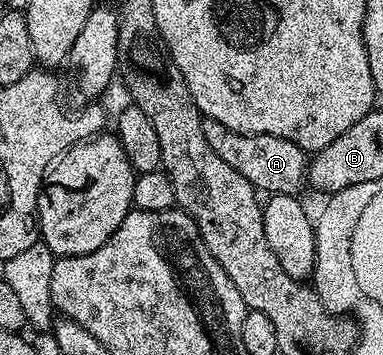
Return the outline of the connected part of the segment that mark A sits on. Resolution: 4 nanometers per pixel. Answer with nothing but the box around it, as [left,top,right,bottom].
[203,120,309,195]

